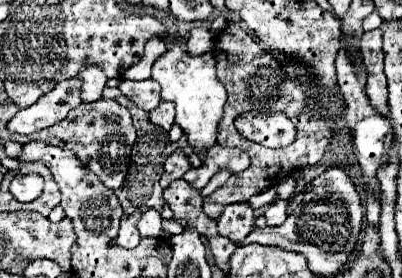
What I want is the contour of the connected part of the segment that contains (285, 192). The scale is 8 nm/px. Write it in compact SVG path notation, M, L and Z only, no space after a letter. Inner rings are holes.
M288 177L276 185L276 193L280 199L289 200L295 190L295 181Z

